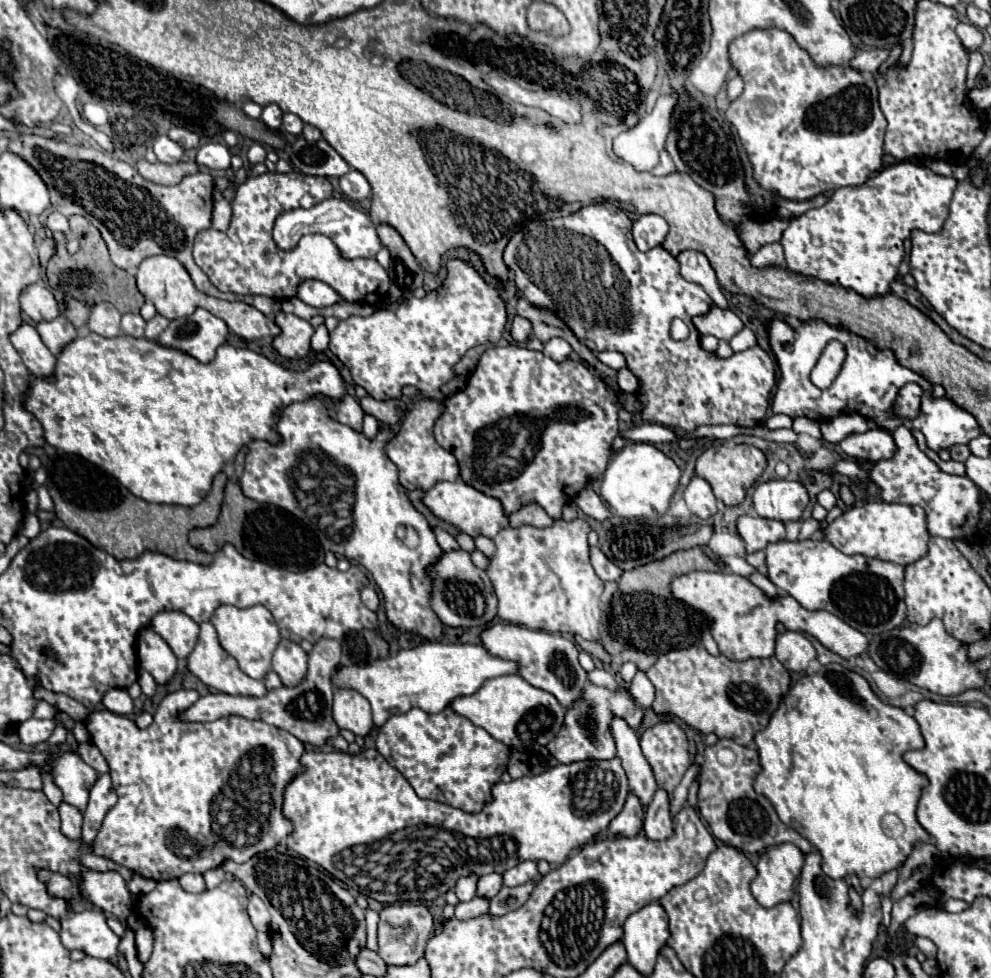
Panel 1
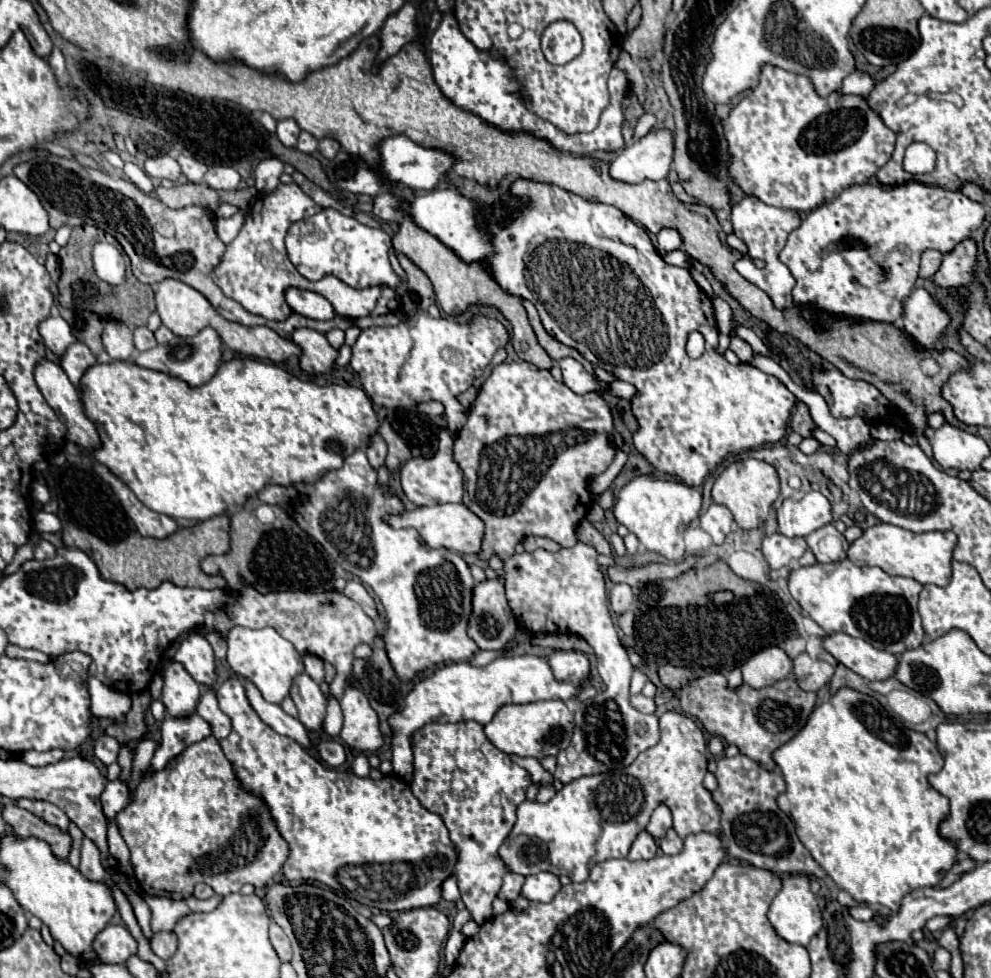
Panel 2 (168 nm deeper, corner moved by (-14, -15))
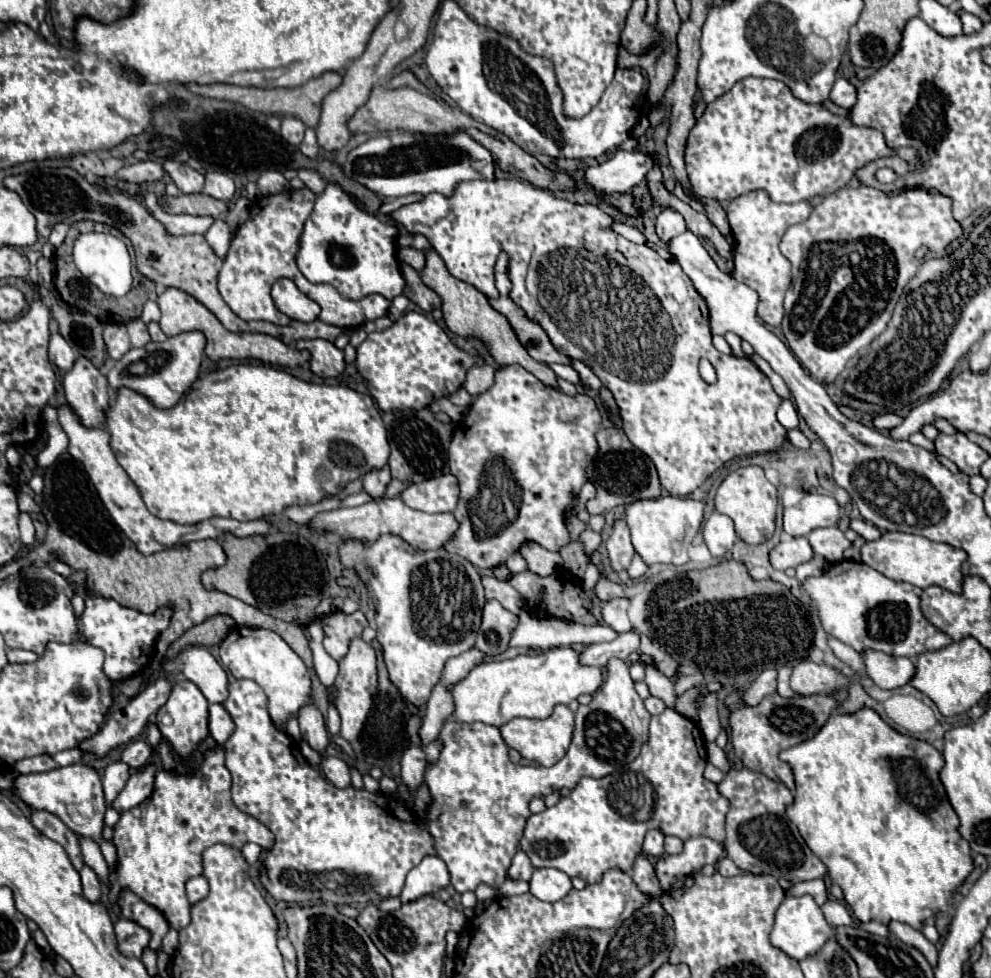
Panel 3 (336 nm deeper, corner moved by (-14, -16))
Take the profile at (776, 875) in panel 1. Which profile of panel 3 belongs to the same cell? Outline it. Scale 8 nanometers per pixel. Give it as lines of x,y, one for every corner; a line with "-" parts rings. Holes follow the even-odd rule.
786,896
780,908
776,910
776,922
770,934
770,942
784,950
788,956
802,960
808,954
818,952
822,944
832,936
832,928
826,924
820,906
814,902
812,896

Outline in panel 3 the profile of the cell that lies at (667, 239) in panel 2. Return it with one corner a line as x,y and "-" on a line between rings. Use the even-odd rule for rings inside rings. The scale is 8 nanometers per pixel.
662,208
658,222
656,222
656,234
662,242
670,242
674,236
680,236
682,232
686,232
686,222
684,218
674,212
672,208

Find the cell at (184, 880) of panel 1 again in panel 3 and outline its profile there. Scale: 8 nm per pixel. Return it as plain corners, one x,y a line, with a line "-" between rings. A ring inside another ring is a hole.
196,876
196,878
190,878
188,884
186,884
186,894
188,894
188,900
190,904
196,904
200,900
204,900
210,892
210,886
208,886
208,880
204,876

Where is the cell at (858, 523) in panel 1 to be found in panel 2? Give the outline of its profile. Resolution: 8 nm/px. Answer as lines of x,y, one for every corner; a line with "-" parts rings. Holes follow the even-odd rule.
888,523
874,525
862,533
848,549
848,559
858,567
880,567
888,575
912,577
922,585
934,583
944,587
950,583
952,575
952,551
958,543
958,537
952,531
934,531
934,533
912,533
902,527

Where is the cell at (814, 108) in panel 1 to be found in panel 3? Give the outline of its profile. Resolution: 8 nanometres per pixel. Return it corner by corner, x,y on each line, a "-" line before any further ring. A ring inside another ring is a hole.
746,78
740,80
726,96
720,96
708,104
704,116
690,130
686,146
686,172
690,172
692,194
698,198
734,200
752,190
764,190
774,202
814,202
850,184
856,178
856,170
862,166
898,154
898,149
886,146
884,134
876,128
856,126
848,108
840,112
828,108
828,104
808,104
796,98
790,88
772,78

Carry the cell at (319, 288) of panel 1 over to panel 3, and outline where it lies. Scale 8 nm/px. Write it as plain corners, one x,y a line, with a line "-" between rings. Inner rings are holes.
280,278
272,286
272,298
276,302
276,308
286,316
290,316
292,320
312,322
320,316
320,306
312,298
302,294
296,288
296,284
288,278

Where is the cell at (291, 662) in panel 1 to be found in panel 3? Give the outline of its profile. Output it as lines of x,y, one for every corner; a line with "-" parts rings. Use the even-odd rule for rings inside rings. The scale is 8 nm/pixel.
306,704
298,710
298,722
300,722
300,732
302,738
312,746
318,748
318,752
324,752
328,742
330,742
330,734
326,730
326,722
322,712
316,708
316,704

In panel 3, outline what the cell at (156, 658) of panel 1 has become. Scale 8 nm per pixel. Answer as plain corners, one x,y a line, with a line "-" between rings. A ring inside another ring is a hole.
178,678
172,686
166,704
156,712
156,724
162,736
174,744
174,750
180,756
188,756
196,748
196,744
208,736
208,700
196,684
192,684
186,678

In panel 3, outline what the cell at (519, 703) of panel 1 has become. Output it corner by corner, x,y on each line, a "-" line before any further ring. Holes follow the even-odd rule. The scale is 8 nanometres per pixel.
558,704
552,712
552,716
544,720
532,720
532,718
512,718
510,722
500,726
500,734
508,748
514,748
522,754
526,760
534,760
540,766
554,766
566,752
574,730
574,714
568,706

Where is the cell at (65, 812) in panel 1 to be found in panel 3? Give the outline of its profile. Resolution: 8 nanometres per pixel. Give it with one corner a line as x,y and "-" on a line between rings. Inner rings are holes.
84,864
84,868
80,870
80,878
82,878
82,886
84,886
84,896
90,900
90,902
96,902
100,900
100,894
102,894
102,886
100,886
100,880
96,876
96,872

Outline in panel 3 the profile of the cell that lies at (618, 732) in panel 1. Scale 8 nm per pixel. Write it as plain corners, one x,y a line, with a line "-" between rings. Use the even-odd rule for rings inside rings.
658,828
646,832
644,848
642,850
644,850
646,856
654,856
654,858
662,856
662,852
664,852
664,832
658,830

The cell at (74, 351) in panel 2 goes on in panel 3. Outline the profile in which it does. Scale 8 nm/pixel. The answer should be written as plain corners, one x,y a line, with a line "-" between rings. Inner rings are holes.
80,356
64,376
66,402
76,410
82,424
96,428
104,424
104,410
110,404
110,386
106,376

